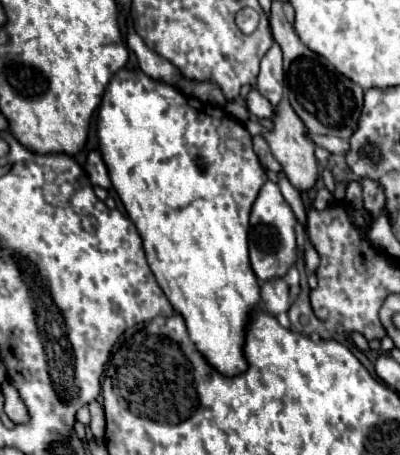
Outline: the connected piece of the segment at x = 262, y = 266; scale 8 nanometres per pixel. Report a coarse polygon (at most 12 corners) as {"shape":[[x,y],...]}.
{"shape":[[266,181],[250,215],[250,263],[260,281],[298,257],[296,217]]}

